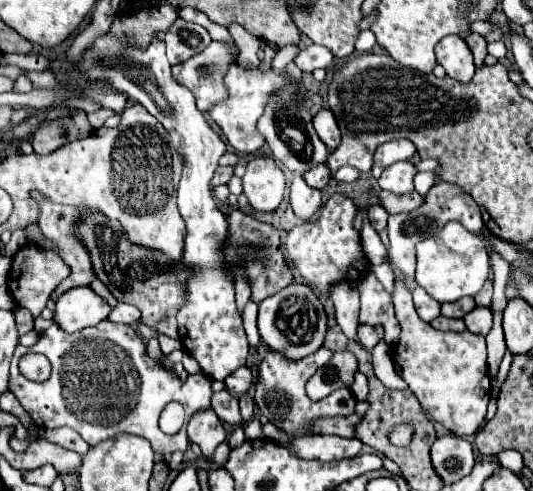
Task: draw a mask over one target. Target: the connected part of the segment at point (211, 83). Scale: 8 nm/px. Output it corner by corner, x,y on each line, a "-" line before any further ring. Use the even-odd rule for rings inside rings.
212,42
204,52
192,56
190,60
172,66
172,76
178,84
184,84
196,98
196,106
200,112
210,112
218,102
224,102
228,98
228,88
224,84
224,76
228,72
228,68
236,64
236,52
234,52
234,44
230,42

